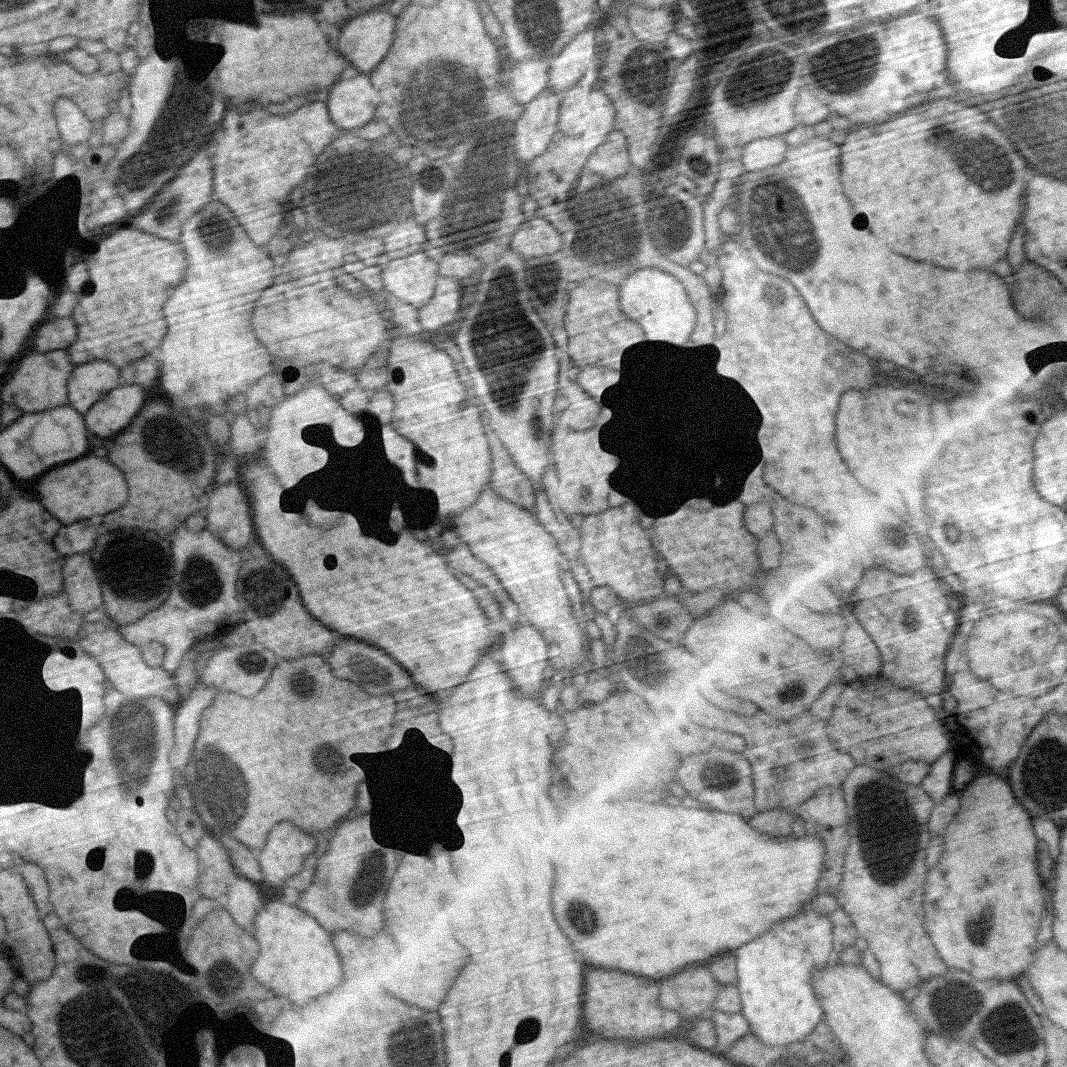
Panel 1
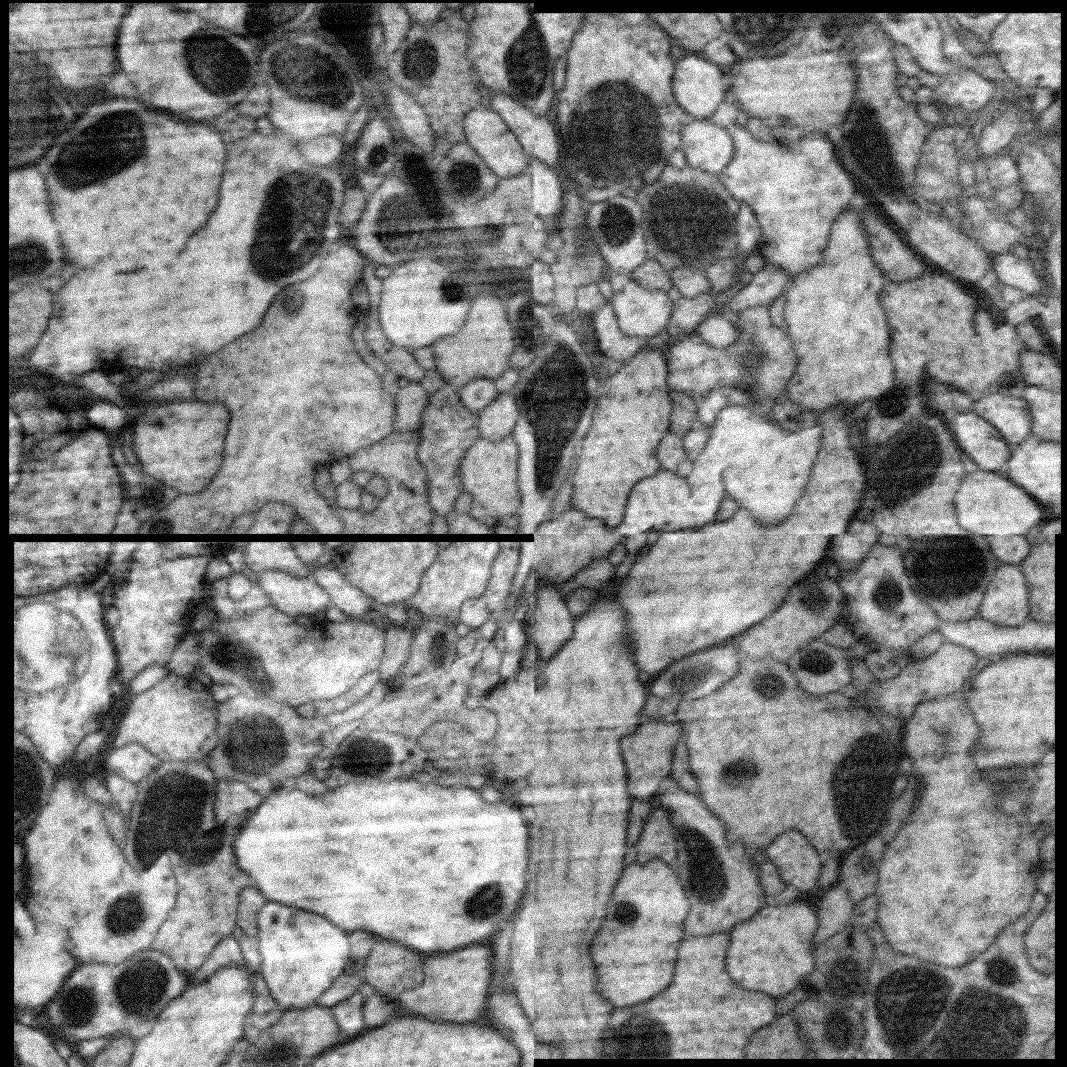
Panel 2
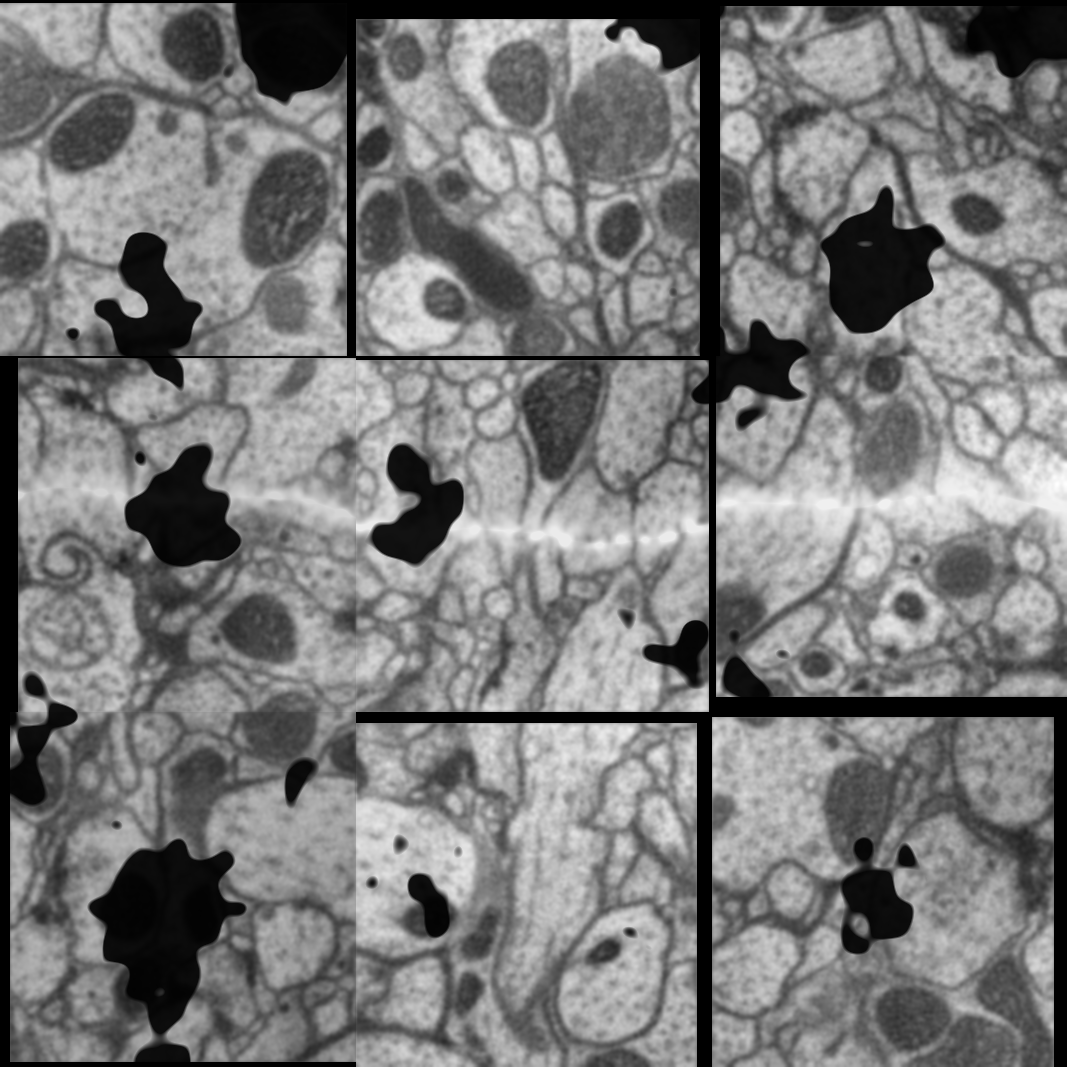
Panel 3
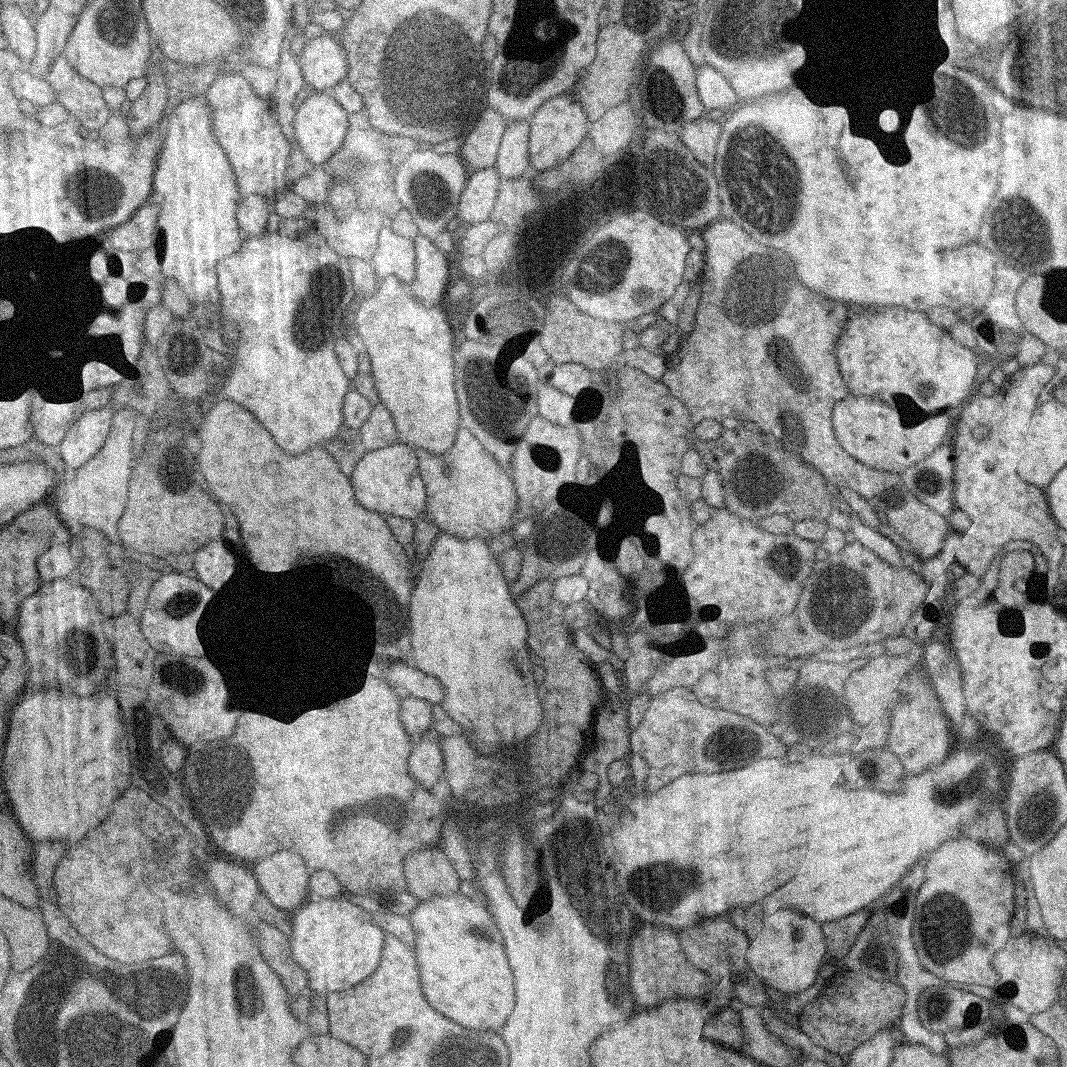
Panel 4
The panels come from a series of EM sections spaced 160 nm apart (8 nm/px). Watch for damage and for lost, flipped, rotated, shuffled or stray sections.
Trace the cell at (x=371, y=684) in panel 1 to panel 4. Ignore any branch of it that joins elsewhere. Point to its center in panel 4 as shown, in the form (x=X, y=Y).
(x=417, y=685)

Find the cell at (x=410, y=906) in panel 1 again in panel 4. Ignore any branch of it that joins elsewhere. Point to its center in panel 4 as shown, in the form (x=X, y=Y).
(x=463, y=978)

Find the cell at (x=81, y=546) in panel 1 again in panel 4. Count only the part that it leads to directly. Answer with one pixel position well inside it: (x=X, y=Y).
(x=58, y=560)

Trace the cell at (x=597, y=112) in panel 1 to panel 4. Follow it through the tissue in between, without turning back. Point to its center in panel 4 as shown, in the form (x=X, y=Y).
(x=559, y=126)

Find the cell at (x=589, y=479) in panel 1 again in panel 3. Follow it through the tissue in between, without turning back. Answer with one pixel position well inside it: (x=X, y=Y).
(x=502, y=469)

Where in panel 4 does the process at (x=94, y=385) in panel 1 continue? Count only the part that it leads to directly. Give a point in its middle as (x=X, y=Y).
(x=53, y=412)

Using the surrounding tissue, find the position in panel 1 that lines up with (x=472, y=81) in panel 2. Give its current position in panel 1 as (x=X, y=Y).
(x=594, y=76)

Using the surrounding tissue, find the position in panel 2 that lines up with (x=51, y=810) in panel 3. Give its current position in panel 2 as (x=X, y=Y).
(x=29, y=833)

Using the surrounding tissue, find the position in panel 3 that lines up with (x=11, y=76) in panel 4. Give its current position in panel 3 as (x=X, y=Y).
(x=1062, y=97)

